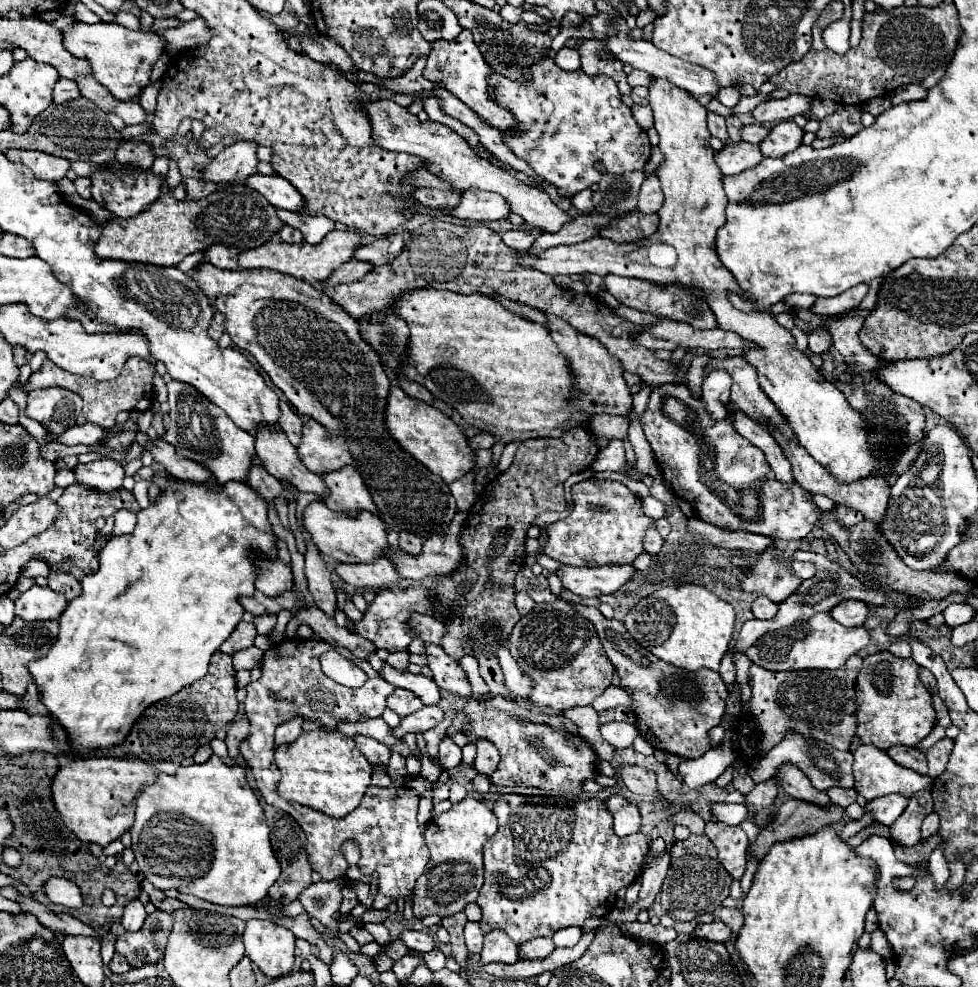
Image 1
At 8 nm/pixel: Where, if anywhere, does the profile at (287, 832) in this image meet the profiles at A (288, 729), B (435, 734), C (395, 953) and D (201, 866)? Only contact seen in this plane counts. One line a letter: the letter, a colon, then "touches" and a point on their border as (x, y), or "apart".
A: apart
B: apart
C: apart
D: touches (271, 846)

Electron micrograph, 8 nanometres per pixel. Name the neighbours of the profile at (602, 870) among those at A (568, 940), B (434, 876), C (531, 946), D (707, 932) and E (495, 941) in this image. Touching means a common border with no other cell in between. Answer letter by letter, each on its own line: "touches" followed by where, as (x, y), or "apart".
A: touches (565, 928)
B: touches (483, 852)
C: touches (534, 938)
D: apart
E: touches (505, 933)

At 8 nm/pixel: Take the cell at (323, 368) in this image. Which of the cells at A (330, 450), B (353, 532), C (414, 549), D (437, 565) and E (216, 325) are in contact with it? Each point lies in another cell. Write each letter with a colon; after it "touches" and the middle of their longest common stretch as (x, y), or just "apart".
A: touches (336, 434)
B: touches (383, 521)
C: touches (412, 534)
D: touches (444, 531)
E: touches (224, 319)

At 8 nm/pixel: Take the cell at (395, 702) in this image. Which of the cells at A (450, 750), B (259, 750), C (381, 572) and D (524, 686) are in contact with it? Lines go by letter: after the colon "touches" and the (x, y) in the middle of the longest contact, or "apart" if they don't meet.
A: apart
B: touches (388, 696)
C: apart
D: apart

